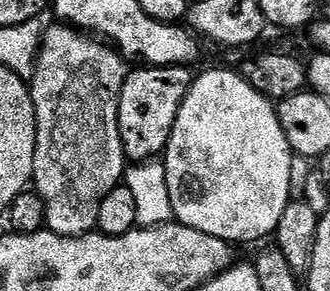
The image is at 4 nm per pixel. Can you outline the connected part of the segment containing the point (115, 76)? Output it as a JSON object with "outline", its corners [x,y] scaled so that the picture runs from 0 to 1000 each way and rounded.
{"outline":[[[194,76],[164,86],[164,96],[133,100],[124,175],[112,182],[112,234],[94,278],[112,409],[94,632],[136,698],[145,794],[182,811],[261,811],[294,784],[312,680],[361,643],[385,588],[373,488],[361,474],[361,323],[373,309],[385,220],[367,182],[327,148]]]}

